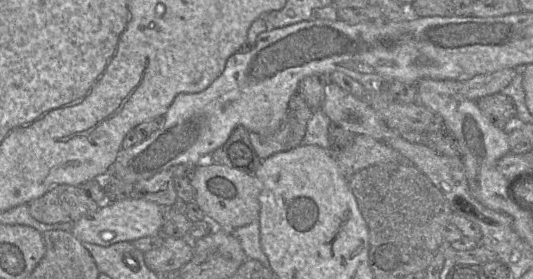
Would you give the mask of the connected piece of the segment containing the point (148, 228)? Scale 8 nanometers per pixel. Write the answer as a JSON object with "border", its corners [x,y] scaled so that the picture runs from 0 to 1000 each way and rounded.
{"border":[[[259,710],[197,724],[169,771],[156,774],[137,799],[133,835],[152,867],[205,882],[225,864],[248,867],[266,849],[302,835],[302,738]]]}

